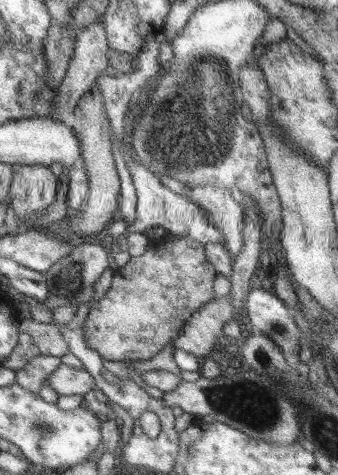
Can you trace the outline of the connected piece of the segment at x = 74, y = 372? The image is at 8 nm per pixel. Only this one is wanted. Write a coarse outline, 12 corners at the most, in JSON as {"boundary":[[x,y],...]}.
{"boundary":[[65,364],[47,376],[57,396],[85,396],[95,382],[85,368]]}

